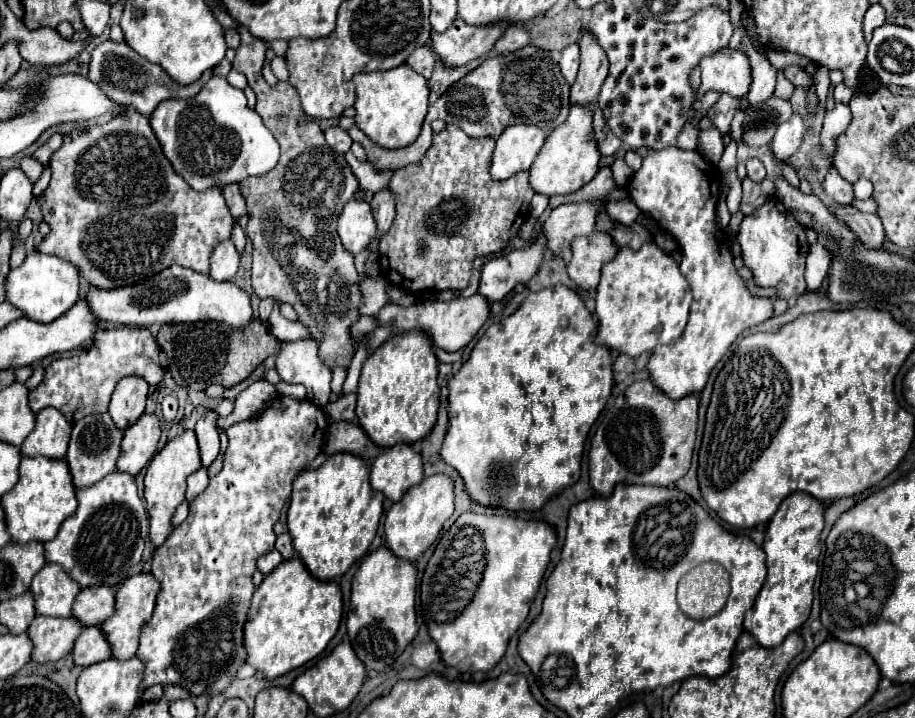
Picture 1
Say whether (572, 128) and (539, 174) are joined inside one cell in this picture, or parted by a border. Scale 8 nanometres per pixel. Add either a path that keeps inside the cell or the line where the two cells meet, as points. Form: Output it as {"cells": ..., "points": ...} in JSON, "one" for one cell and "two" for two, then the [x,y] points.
{"cells":"one","points":[[556,143]]}

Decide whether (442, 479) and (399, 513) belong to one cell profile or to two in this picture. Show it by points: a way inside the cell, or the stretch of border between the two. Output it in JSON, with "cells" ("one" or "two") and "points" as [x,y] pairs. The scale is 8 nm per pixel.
{"cells":"one","points":[[421,498]]}

